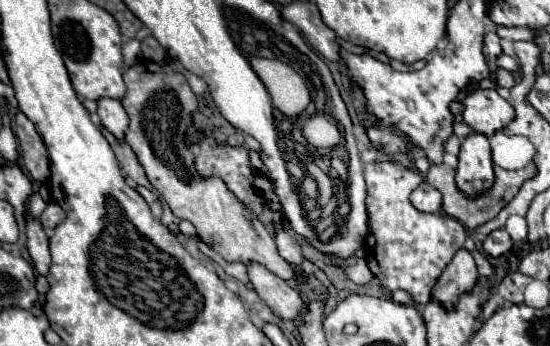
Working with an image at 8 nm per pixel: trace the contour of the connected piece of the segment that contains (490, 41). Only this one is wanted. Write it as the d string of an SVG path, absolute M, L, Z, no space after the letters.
M486 33L484 37L484 55L488 61L496 59L498 55L502 53L502 47L500 47L500 37L496 33Z

